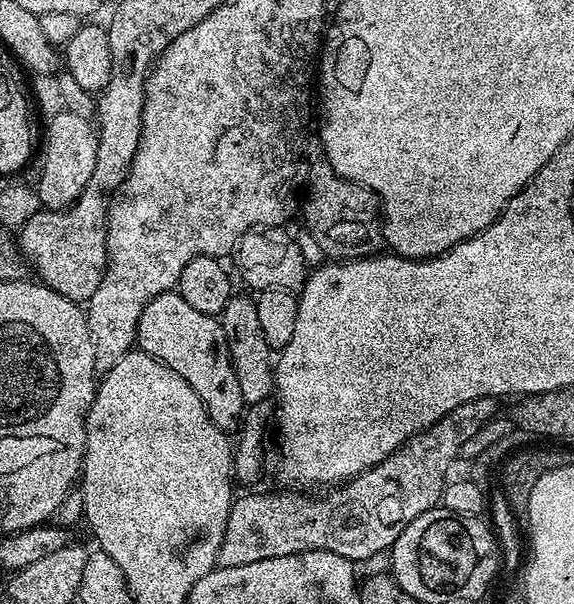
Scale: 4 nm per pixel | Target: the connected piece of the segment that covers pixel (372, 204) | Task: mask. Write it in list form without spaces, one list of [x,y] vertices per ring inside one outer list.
[[[326,160],[312,161],[307,167],[307,181],[305,193],[301,198],[301,218],[305,230],[317,240],[318,247],[331,260],[346,260],[349,258],[369,258],[384,249],[385,230],[381,225],[381,210],[377,205],[376,195],[372,194],[366,186],[360,186],[358,182],[351,182],[341,177]]]

